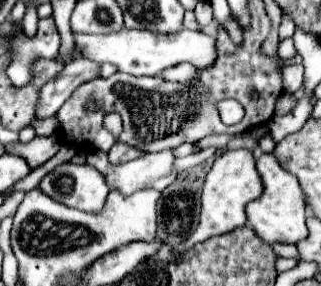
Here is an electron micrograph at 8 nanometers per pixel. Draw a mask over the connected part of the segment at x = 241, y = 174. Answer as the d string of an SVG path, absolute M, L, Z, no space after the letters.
M235 149L235 151L225 151L221 157L215 159L211 171L207 173L203 195L201 195L201 219L195 229L195 233L177 245L173 249L173 257L179 259L181 253L187 253L195 243L201 243L209 237L229 233L233 229L239 229L241 225L247 223L245 215L245 205L263 193L263 181L261 175L255 169L255 157L249 149Z

